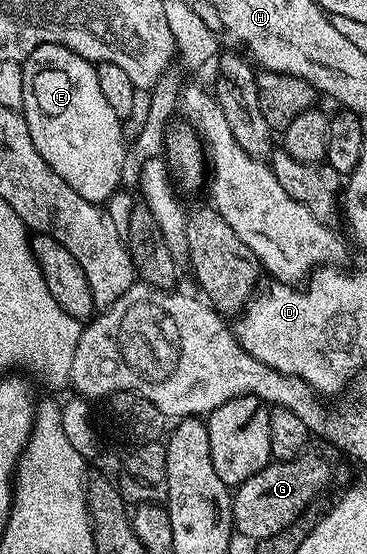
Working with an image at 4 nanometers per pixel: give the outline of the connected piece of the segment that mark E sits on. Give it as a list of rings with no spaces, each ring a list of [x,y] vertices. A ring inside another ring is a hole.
[[[45,44],[44,46],[40,46],[36,50],[32,50],[32,54],[27,56],[25,60],[21,61],[22,72],[23,72],[23,102],[22,108],[24,109],[24,115],[26,118],[26,125],[28,126],[28,130],[32,134],[32,142],[36,146],[36,150],[40,150],[40,158],[44,158],[44,162],[48,162],[48,166],[52,166],[52,170],[56,170],[56,174],[60,174],[60,178],[64,178],[64,182],[68,182],[68,186],[72,186],[72,190],[76,190],[76,194],[80,194],[80,198],[84,198],[88,202],[92,202],[93,204],[97,204],[99,206],[105,205],[107,202],[106,199],[109,198],[110,195],[113,194],[114,191],[119,191],[120,182],[121,182],[121,170],[124,167],[124,158],[126,154],[126,149],[128,145],[127,137],[122,137],[122,128],[124,128],[124,121],[119,118],[117,114],[112,111],[112,106],[108,106],[107,100],[104,98],[103,92],[100,90],[100,82],[96,79],[96,67],[91,61],[85,60],[84,58],[80,58],[75,52],[72,50],[68,50],[64,46],[60,46],[59,44]]]

